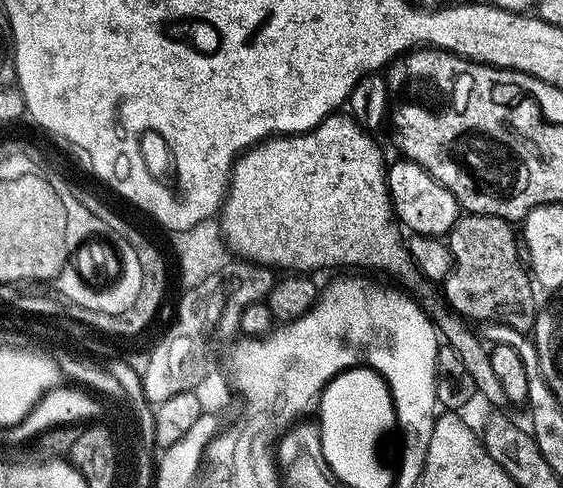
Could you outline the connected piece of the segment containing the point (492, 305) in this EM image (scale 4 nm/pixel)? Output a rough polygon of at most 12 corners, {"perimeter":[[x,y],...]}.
{"perimeter":[[464,213],[451,229],[443,294],[454,313],[535,325],[517,230]]}

